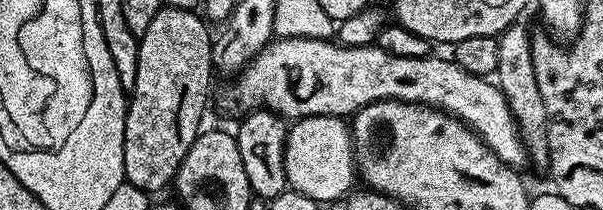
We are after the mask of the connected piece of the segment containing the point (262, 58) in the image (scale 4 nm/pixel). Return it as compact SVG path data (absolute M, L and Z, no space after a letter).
M278 38L263 48L255 58L245 66L241 74L222 94L222 106L237 116L245 116L252 110L272 110L287 120L297 120L332 114L335 116L353 116L357 110L373 102L396 100L397 102L419 102L421 106L433 106L435 110L445 110L466 123L486 147L501 162L522 168L527 165L528 155L522 142L522 134L518 131L516 120L508 108L508 100L497 81L490 78L472 76L472 72L464 72L460 64L449 57L416 58L408 56L392 56L392 52L384 52L377 44L368 46L343 46L334 40L308 38Z

